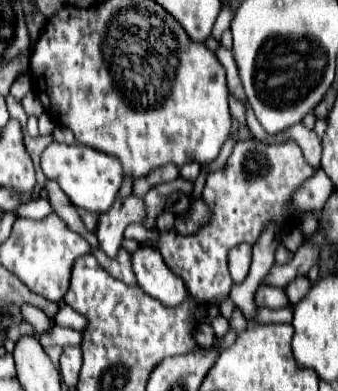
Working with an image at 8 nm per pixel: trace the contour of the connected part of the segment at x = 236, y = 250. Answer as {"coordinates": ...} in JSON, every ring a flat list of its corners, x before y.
{"coordinates":[[242,243,233,247,228,255,229,272,234,283,241,283,248,275,251,259,252,246]]}

